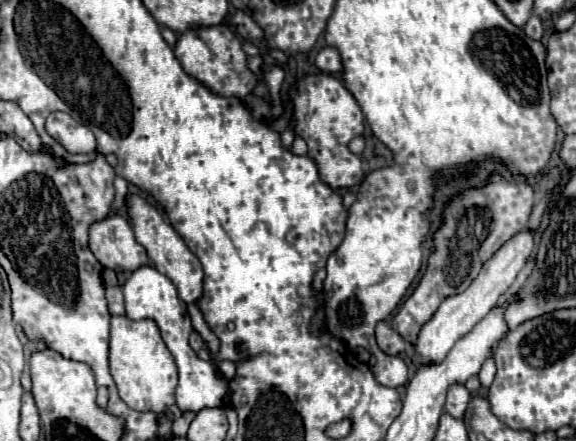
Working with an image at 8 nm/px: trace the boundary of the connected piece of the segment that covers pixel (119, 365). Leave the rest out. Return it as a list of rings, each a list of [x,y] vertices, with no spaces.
[[[111,317],[109,367],[117,383],[119,397],[135,411],[165,413],[175,403],[177,365],[175,357],[161,339],[159,327],[151,319],[131,321],[129,317]]]

